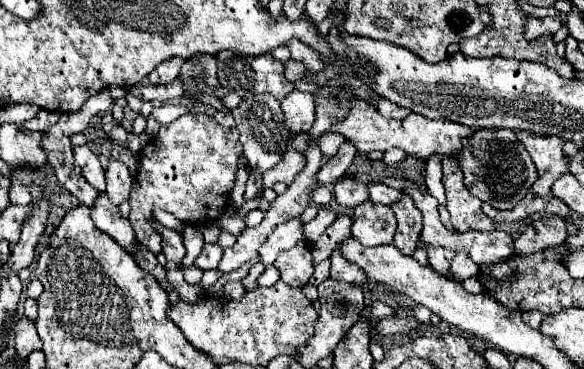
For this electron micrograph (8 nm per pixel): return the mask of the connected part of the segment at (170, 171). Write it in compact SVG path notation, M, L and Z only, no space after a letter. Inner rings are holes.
M186 112L172 124L160 126L156 138L140 152L140 170L136 174L138 188L130 194L132 212L128 216L138 242L150 252L162 252L162 234L154 228L154 208L162 208L185 224L207 224L216 221L223 213L223 196L234 188L236 162L242 154L236 128L220 126L208 114ZM217 211L219 215L208 215Z

